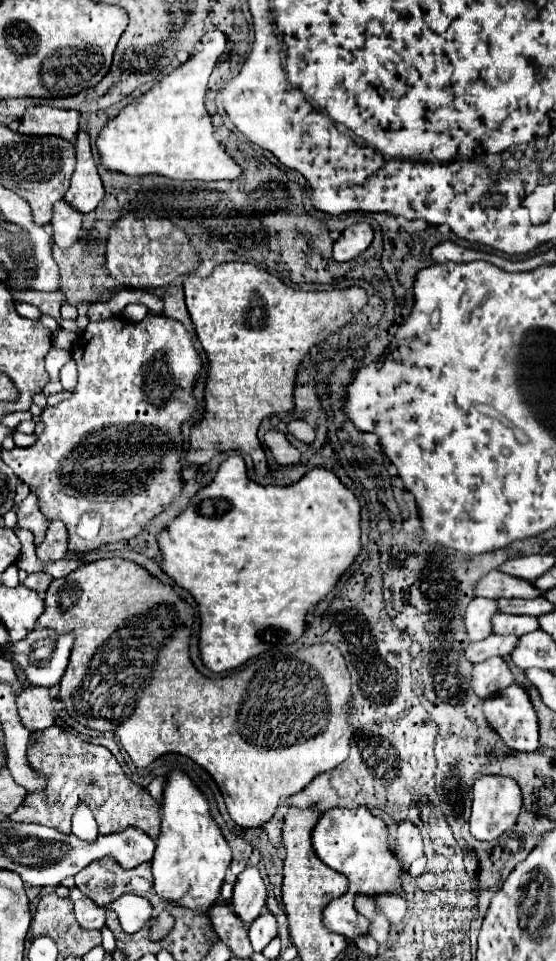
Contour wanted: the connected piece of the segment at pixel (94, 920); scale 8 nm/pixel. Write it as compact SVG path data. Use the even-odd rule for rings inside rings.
M78 888L70 890L70 900L74 902L74 910L76 910L76 920L84 926L84 928L96 928L100 930L104 926L104 908L96 906L88 896L84 896Z

